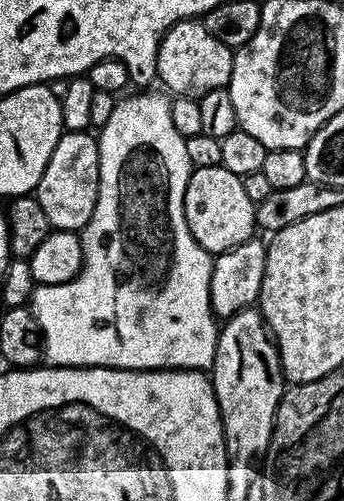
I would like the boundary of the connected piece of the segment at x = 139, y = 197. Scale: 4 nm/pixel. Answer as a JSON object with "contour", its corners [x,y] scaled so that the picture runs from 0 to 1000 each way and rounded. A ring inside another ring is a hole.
{"contour":[[[477,186],[468,188],[387,188],[378,196],[355,194],[323,224],[323,240],[311,240],[311,248],[291,253],[288,281],[282,287],[282,293],[288,295],[288,391],[282,393],[282,405],[276,407],[276,423],[265,423],[265,439],[253,439],[244,459],[233,461],[230,467],[235,493],[241,495],[241,527],[235,529],[235,541],[230,541],[203,563],[160,567],[157,571],[108,571],[105,577],[99,577],[90,597],[96,629],[113,639],[113,655],[131,673],[131,703],[125,715],[140,729],[334,731],[346,739],[581,739],[596,743],[616,733],[619,721],[625,719],[625,687],[631,685],[637,643],[619,625],[619,609],[613,607],[613,591],[608,589],[608,577],[613,575],[613,543],[619,541],[619,515],[581,487],[576,487],[567,479],[567,471],[555,471],[555,455],[544,455],[544,431],[538,429],[538,377],[549,365],[549,351],[555,345],[555,333],[544,319],[544,287],[538,285],[538,275],[529,267],[509,257],[509,246],[497,242],[497,216],[491,214],[494,198],[483,194]]]}

